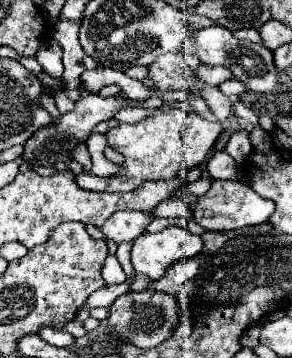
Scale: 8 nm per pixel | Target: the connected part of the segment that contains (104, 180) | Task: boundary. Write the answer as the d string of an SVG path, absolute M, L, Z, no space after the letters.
M179 109L159 111L155 117L149 117L137 125L119 125L117 129L107 131L107 145L123 155L121 169L111 177L97 177L91 171L81 171L75 175L75 183L87 191L133 191L145 181L171 179L181 175L181 171L193 169L207 161L207 155L223 131L221 123L211 123L199 117L197 113L183 113Z

